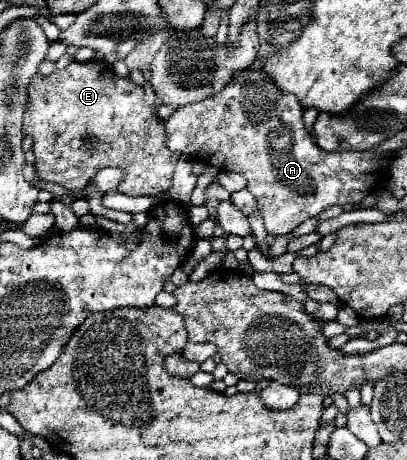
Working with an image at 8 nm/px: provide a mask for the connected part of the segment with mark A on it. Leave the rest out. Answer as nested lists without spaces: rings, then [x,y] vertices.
[[[250,67],[232,75],[230,85],[226,85],[214,97],[178,107],[178,111],[166,121],[166,145],[170,151],[186,153],[196,161],[202,159],[206,165],[214,165],[222,171],[242,173],[248,179],[248,189],[256,197],[258,209],[264,215],[266,231],[274,235],[290,233],[300,223],[320,215],[332,205],[360,203],[376,187],[382,187],[386,183],[390,165],[390,157],[384,157],[376,151],[320,151],[314,139],[306,133],[306,127],[302,123],[302,107],[296,97],[292,97],[292,93],[280,93],[280,89],[272,85],[272,77],[268,77],[264,69]]]

